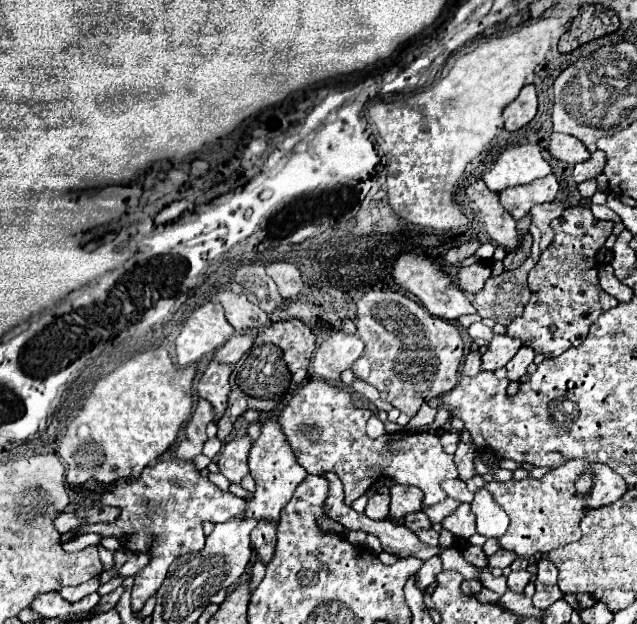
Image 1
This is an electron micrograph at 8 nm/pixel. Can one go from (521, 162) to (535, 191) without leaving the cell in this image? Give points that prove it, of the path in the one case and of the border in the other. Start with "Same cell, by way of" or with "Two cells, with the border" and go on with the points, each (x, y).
Two cells, with the border (499, 193), (504, 188), (530, 184), (530, 182), (535, 182), (538, 178), (544, 178), (544, 176), (553, 174)

